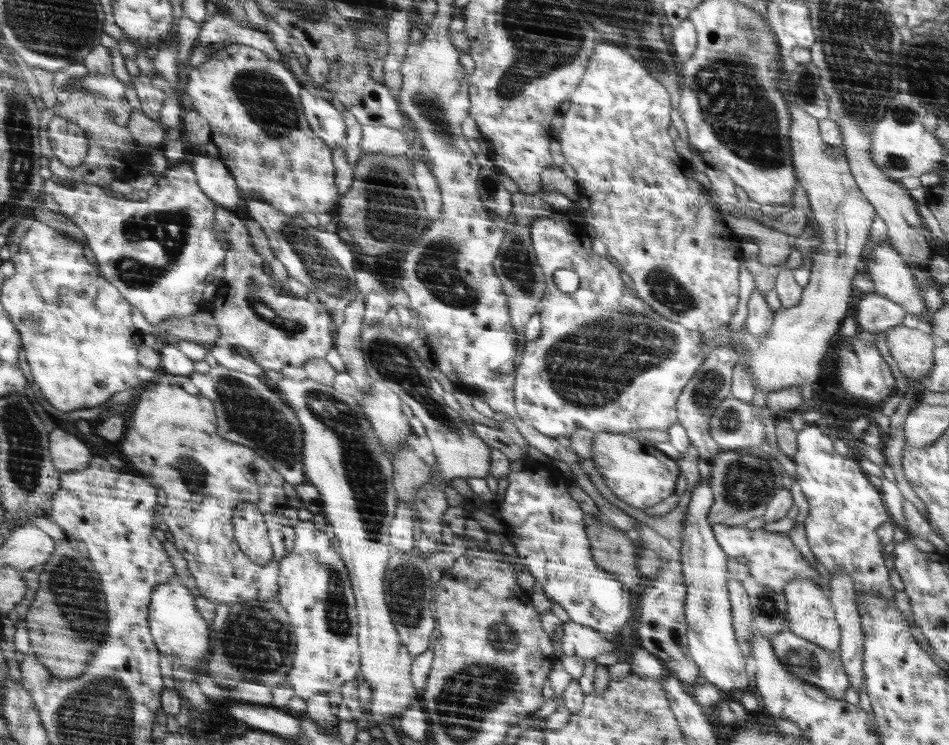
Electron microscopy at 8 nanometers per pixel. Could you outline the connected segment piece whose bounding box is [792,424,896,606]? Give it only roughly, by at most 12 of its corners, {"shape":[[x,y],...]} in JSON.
{"shape":[[818,424],[797,433],[810,550],[856,596],[896,590],[879,485]]}

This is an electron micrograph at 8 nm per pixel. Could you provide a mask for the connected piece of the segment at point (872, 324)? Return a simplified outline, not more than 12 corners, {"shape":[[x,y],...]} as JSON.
{"shape":[[866,293],[857,326],[873,334],[902,325],[907,310]]}

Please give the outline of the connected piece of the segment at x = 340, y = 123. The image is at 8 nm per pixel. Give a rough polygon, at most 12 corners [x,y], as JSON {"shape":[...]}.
{"shape":[[302,86],[310,128],[332,150],[345,145],[340,111]]}

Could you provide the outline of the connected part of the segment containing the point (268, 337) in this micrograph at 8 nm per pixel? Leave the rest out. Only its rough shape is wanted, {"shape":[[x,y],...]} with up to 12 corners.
{"shape":[[238,212],[218,299],[219,343],[265,371],[334,352],[334,311],[286,296]]}

